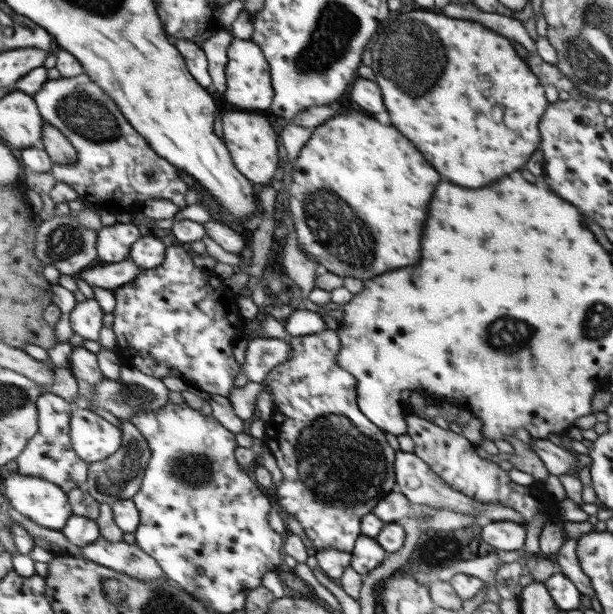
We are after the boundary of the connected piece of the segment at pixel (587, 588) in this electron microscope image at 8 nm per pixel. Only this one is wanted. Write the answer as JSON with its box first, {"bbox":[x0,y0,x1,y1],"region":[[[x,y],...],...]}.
{"bbox":[555,538,595,597],"region":[[[568,538],[558,549],[557,556],[555,557],[556,564],[559,565],[559,572],[566,575],[574,585],[578,588],[578,593],[592,597],[595,595],[589,578],[583,573],[579,560],[575,556],[577,538]]]}

